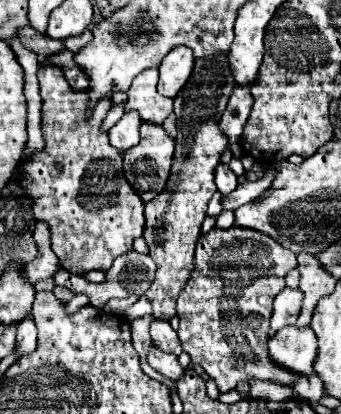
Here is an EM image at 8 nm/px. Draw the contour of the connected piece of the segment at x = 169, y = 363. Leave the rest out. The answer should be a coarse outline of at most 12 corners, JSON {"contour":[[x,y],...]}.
{"contour":[[150,347],[148,363],[172,381],[182,377],[176,355]]}

